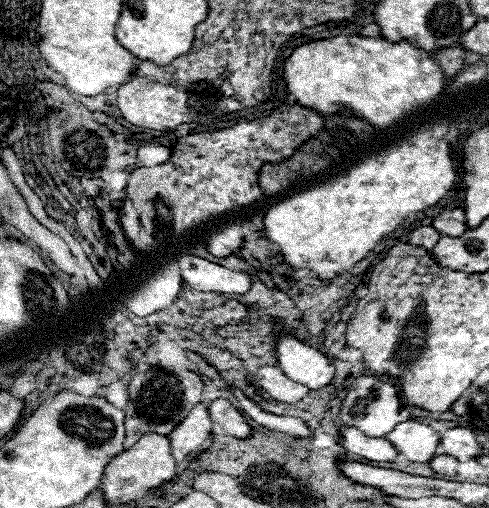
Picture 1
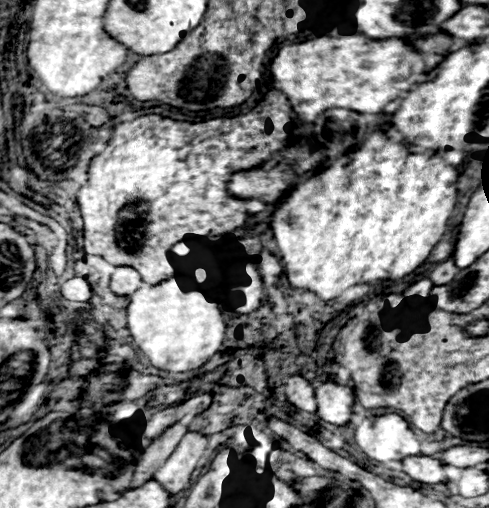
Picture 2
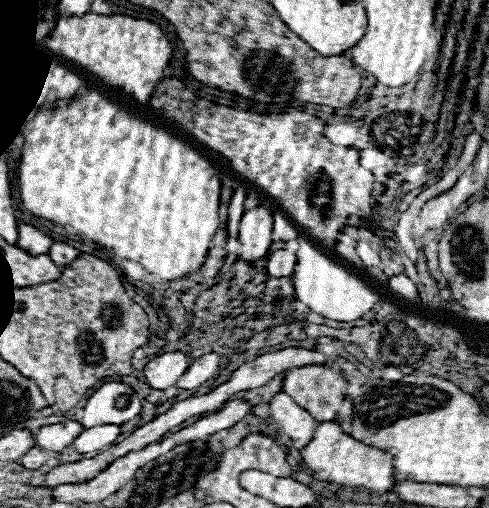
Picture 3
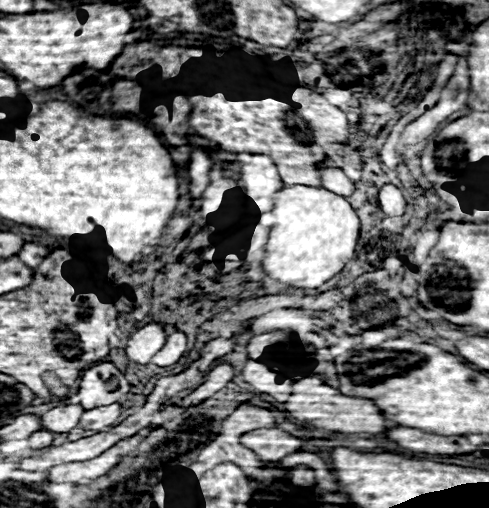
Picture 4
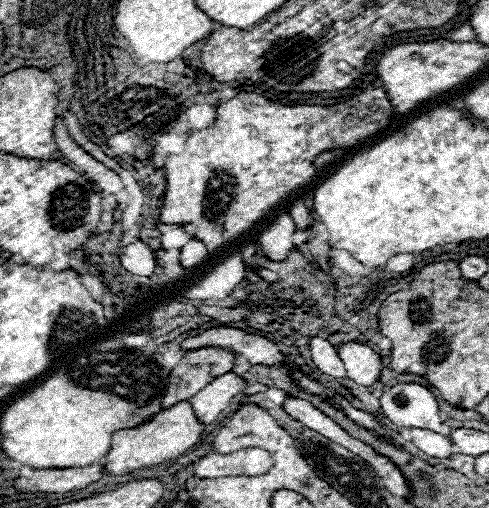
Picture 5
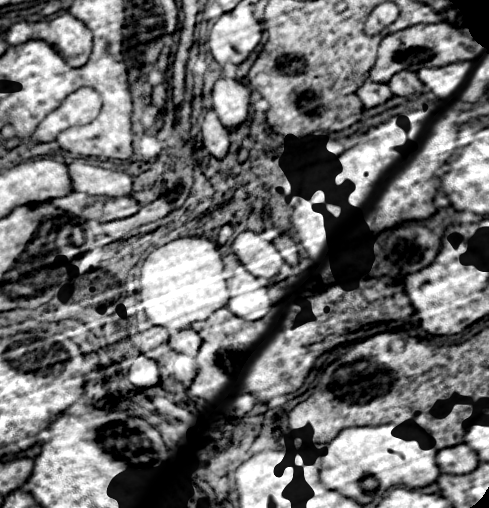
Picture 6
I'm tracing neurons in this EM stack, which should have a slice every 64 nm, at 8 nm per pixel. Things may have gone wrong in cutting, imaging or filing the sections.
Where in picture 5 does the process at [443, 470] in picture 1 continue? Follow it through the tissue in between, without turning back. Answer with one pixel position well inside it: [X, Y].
[486, 466]

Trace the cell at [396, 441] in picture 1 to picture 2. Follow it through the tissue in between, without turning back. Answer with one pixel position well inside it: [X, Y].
[466, 457]

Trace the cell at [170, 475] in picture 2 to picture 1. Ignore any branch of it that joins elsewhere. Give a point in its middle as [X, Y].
[198, 426]

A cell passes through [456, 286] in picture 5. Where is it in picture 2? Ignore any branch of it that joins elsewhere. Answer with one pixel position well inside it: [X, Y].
[412, 359]

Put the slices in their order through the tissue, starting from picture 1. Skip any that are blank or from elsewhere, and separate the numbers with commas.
1, 4, 3, 5, 6, 2

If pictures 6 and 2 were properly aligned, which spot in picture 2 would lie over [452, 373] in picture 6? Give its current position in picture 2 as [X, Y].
[257, 19]

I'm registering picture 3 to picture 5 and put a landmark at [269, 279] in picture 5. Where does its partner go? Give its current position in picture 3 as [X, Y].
[266, 294]

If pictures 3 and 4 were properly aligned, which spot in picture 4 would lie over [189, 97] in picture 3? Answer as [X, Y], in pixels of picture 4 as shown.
[155, 52]

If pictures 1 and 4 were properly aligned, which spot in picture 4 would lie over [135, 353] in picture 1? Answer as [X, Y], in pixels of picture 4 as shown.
[318, 313]

